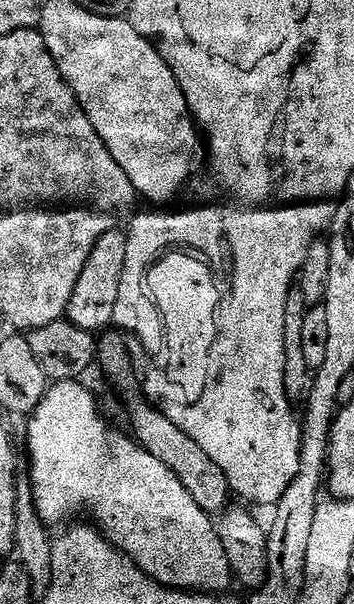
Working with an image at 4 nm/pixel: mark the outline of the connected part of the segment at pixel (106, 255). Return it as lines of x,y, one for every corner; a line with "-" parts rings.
118,228
99,236
95,248
91,248
91,256
87,256
87,264
79,275
79,284
75,284
75,292
71,292
71,304
67,304
65,309
65,318
75,324
75,328
101,332
113,326
115,300
119,300
119,284
127,264
128,243
128,233

